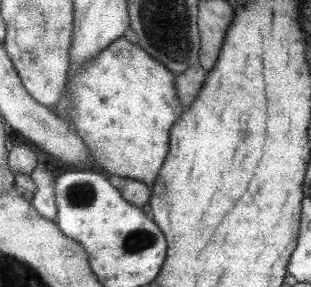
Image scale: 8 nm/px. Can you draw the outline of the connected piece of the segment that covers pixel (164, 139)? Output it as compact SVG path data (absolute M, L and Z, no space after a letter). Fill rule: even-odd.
M121 37L101 51L93 62L81 66L81 70L68 80L67 90L73 101L70 121L92 150L93 160L111 175L153 186L171 146L173 122L180 119L185 109L177 96L175 74L166 65L151 58L137 43Z

